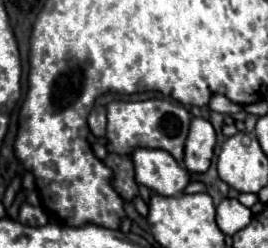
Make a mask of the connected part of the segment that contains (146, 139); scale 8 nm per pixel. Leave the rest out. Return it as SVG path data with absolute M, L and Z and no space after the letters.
M151 98L143 102L119 102L107 104L107 150L115 154L129 154L131 148L161 148L173 154L175 160L183 158L183 142L189 130L189 112L175 102Z

